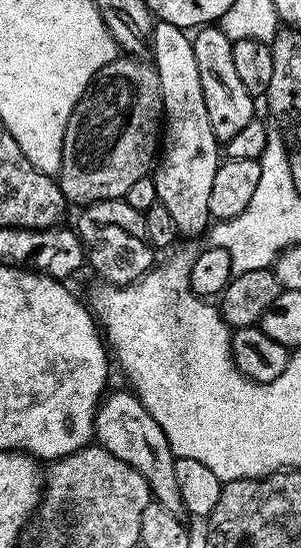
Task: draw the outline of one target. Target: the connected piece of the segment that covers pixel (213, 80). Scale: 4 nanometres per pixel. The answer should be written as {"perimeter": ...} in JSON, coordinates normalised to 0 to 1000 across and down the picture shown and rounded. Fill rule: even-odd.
{"perimeter":[[[731,46],[671,47],[638,64],[648,88],[648,117],[661,117],[661,153],[674,153],[674,182],[688,190],[688,219],[701,219],[701,234],[714,241],[724,261],[744,263],[794,241],[794,234],[821,234],[821,226],[847,221],[841,208],[844,173],[807,161],[807,146],[794,146],[781,131],[781,117],[767,104],[777,71],[734,57]]]}

